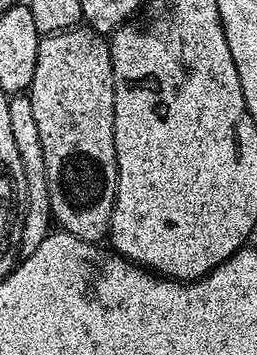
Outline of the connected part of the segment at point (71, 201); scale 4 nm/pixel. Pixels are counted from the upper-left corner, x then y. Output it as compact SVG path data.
M85 24L41 35L28 97L36 128L40 128L40 148L44 148L50 217L72 236L85 242L101 243L110 233L110 214L114 211L118 179L114 147L114 73L109 41Z

